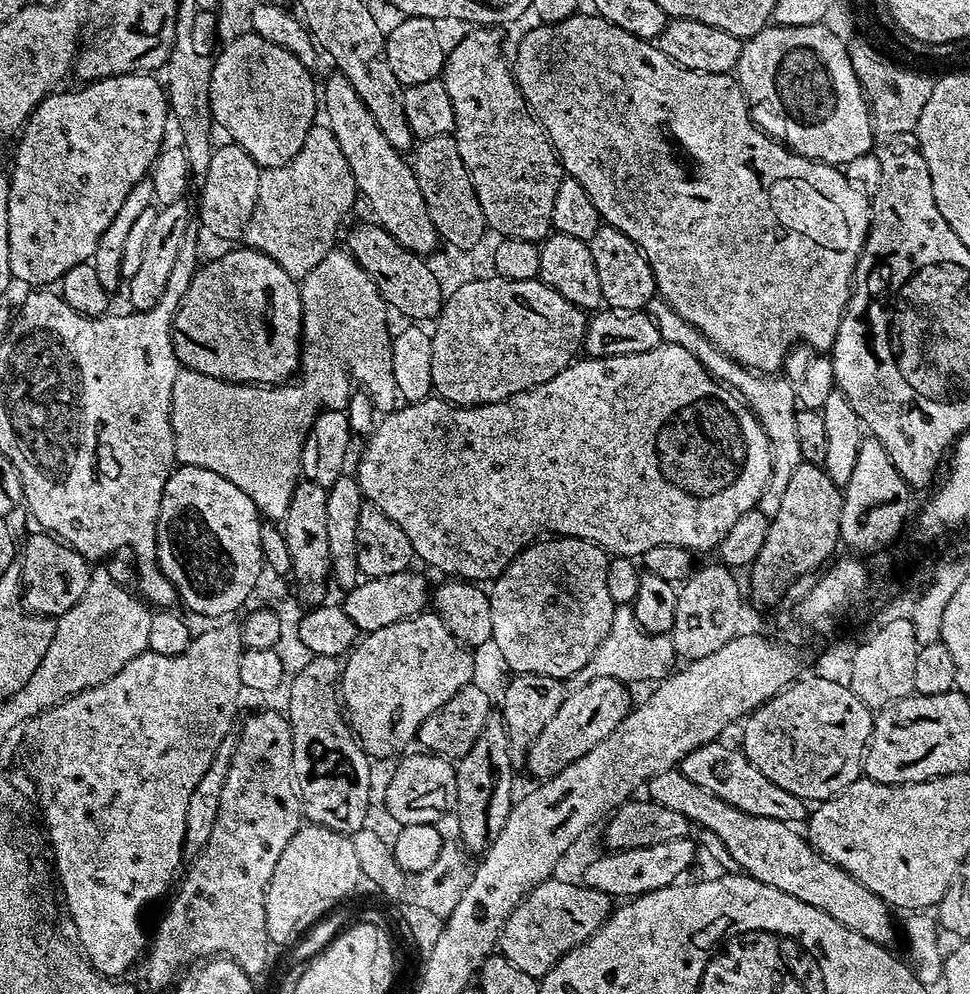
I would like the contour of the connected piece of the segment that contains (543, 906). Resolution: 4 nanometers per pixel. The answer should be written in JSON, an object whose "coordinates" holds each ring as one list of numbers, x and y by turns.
{"coordinates":[[549,878,543,880,537,888,532,889,520,904,504,920,504,926,500,929,498,941,499,955,505,958,522,974,542,978,556,963,562,959,572,948,577,948,582,942,586,942,608,919,609,912,614,907,613,897,603,893,602,890,585,887,583,883,571,884,568,880,556,880]]}

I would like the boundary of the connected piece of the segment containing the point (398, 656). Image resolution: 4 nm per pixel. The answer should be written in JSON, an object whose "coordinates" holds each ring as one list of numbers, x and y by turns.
{"coordinates":[[432,626,388,630,380,634,371,646,353,647,351,651,348,661,345,659,342,664,338,691,353,736,372,758,396,755,399,757,405,751,403,748,419,737,422,722,426,722,426,718,430,718,434,710,446,706,446,702,450,702,450,698,454,698,454,694,458,694,462,686,471,684,474,680,474,657,465,651,452,648,443,631]]}

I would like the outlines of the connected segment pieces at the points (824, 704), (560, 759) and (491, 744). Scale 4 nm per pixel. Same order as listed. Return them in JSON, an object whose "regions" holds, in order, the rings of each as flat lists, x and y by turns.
{"regions":[[[801,675,788,687,765,704,748,713,744,724,744,744,742,750,746,758,774,786,782,786,782,790,790,790,798,799,805,802,823,802,861,779,862,761,868,739,872,736,872,718,874,712,868,705,857,698,847,683,839,684,828,676]],[[594,678,594,682,586,682,586,686,572,688,565,695,562,706,558,706,558,714,554,714,554,718,550,718,550,722,546,726,542,726,542,734,538,734,538,738,528,747,526,768,529,768,534,775,540,776,536,778,547,778,558,774,566,766,570,766,570,762,582,758,582,754,586,754,586,750,594,750,594,746,598,746,598,742,602,742,602,738,609,736,628,717,634,704,634,700,628,697,628,688,629,685,625,681,614,678]],[[498,714,489,716,486,726,482,726,482,734,478,734,474,746,470,746,470,750,466,750,466,754,455,761,454,767,456,770,454,817,456,816,456,824,460,827,458,840,469,853,482,854,491,846,494,838,498,838,502,826,506,826,506,818,514,803,514,795,512,796,512,771,514,771,512,747,508,741,508,727,504,725,504,719]]]}

